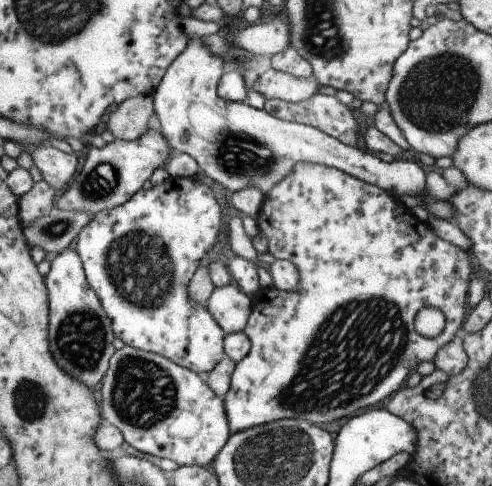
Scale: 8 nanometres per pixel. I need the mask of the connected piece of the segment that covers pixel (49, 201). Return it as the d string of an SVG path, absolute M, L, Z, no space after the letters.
M46 181L34 183L34 186L19 198L18 210L20 210L20 221L23 226L38 220L40 216L48 216L54 212L54 200L56 190Z

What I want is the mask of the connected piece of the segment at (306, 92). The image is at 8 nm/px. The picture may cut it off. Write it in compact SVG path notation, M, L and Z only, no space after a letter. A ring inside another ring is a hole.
M271 68L258 77L254 89L266 100L300 102L312 98L318 93L320 86L314 75L308 78L296 78Z

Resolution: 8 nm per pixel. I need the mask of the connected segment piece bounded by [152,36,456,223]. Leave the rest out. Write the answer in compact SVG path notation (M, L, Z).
M190 36L188 46L170 63L166 69L164 78L160 81L158 88L152 93L153 108L155 112L154 121L168 146L172 146L172 151L184 152L190 154L198 163L204 176L211 178L213 182L218 182L220 186L228 188L232 192L238 192L242 188L258 188L266 197L266 194L280 182L280 178L286 178L298 162L306 164L324 164L338 168L346 174L352 175L364 182L379 186L388 192L392 192L395 197L401 199L402 196L422 196L425 206L430 213L430 217L448 220L455 223L454 206L450 200L438 200L438 198L426 198L424 188L426 188L426 172L422 168L419 160L412 161L409 157L393 160L393 162L384 162L379 156L360 149L358 146L350 146L328 136L325 132L306 126L305 124L293 123L276 118L264 109L256 109L247 102L224 102L218 96L217 88L219 80L224 74L224 69L229 65L222 56L214 56L198 36Z

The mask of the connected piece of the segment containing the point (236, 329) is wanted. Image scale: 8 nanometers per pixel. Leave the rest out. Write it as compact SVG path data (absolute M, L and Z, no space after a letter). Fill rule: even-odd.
M232 284L216 286L208 298L208 312L227 334L239 333L246 328L251 313L252 298Z

